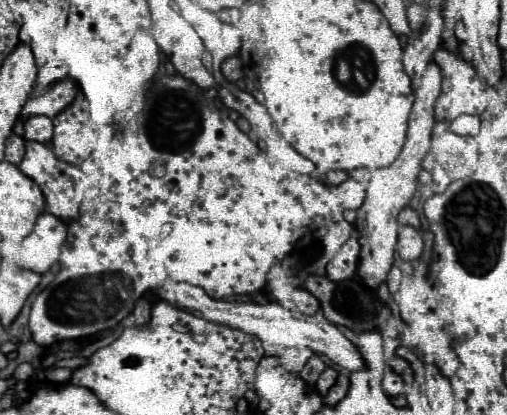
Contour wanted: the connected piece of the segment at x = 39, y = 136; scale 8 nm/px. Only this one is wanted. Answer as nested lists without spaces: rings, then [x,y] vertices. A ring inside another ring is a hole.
[[[32,115],[24,123],[24,139],[50,143],[52,141],[52,119],[44,115]]]

